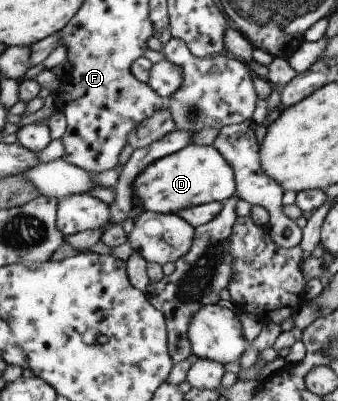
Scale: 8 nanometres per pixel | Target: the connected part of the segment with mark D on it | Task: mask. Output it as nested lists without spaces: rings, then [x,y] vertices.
[[[188,144],[138,172],[131,183],[132,211],[176,214],[177,211],[228,200],[235,191],[233,171],[214,146]]]

